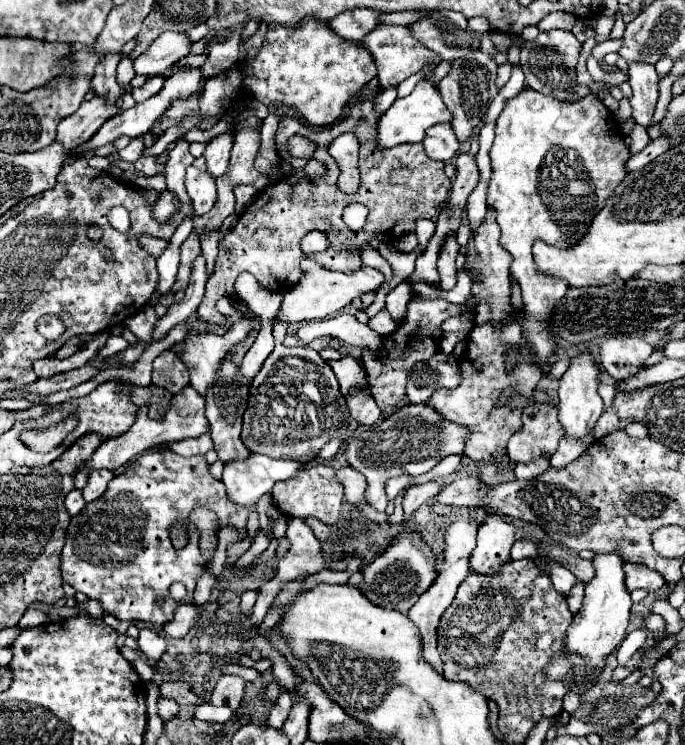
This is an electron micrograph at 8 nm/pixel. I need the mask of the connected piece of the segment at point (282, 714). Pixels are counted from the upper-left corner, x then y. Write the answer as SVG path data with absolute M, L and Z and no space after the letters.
M280 693L278 701L274 703L274 707L270 709L270 713L268 713L268 717L266 717L266 725L268 725L268 727L282 727L284 721L286 721L286 717L288 717L290 707L292 707L290 695L288 695L288 693Z

